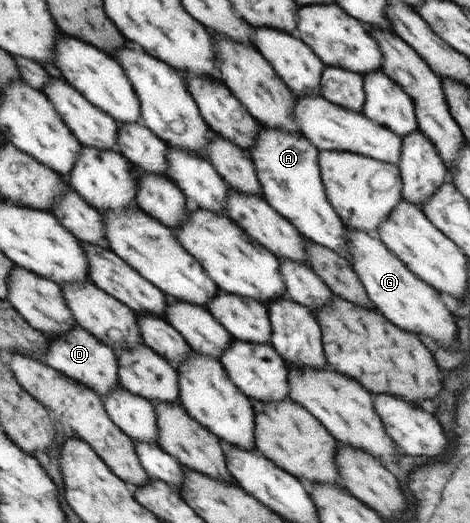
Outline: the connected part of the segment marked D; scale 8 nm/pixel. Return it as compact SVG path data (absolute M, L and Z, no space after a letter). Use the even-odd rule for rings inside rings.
M73 327L67 334L48 337L44 362L78 383L84 384L100 396L121 387L117 376L117 357L112 348L81 327Z

